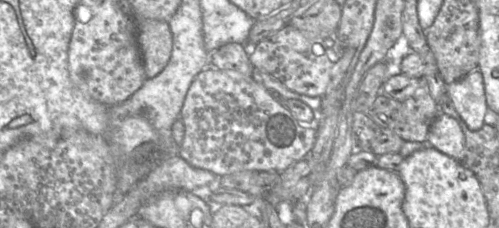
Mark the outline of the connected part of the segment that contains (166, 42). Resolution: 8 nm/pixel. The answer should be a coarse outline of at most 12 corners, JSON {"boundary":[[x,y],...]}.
{"boundary":[[136,19],[147,78],[160,74],[173,50],[168,21]]}

